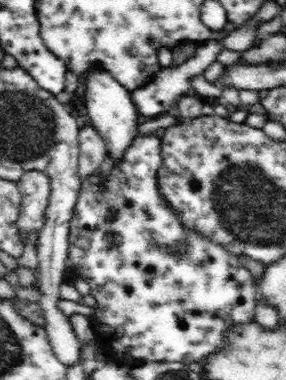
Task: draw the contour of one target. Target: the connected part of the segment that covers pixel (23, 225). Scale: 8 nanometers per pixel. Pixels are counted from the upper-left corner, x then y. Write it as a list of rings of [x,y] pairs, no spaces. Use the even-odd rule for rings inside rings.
[[[28,171],[16,183],[22,197],[21,212],[18,213],[18,235],[21,239],[36,239],[44,224],[50,200],[50,178],[45,172]]]

